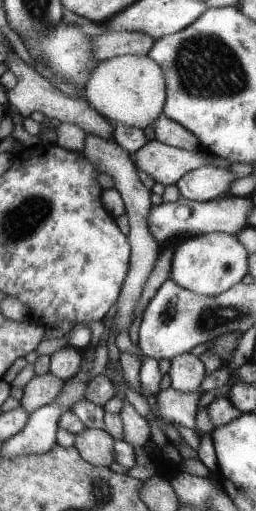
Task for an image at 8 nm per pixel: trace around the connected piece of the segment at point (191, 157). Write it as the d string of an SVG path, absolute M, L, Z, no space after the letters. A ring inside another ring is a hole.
M156 139L146 142L132 155L138 170L142 170L164 185L175 184L190 170L202 166L229 169L232 163L227 159L212 156L204 151L188 151L176 146L169 146Z

